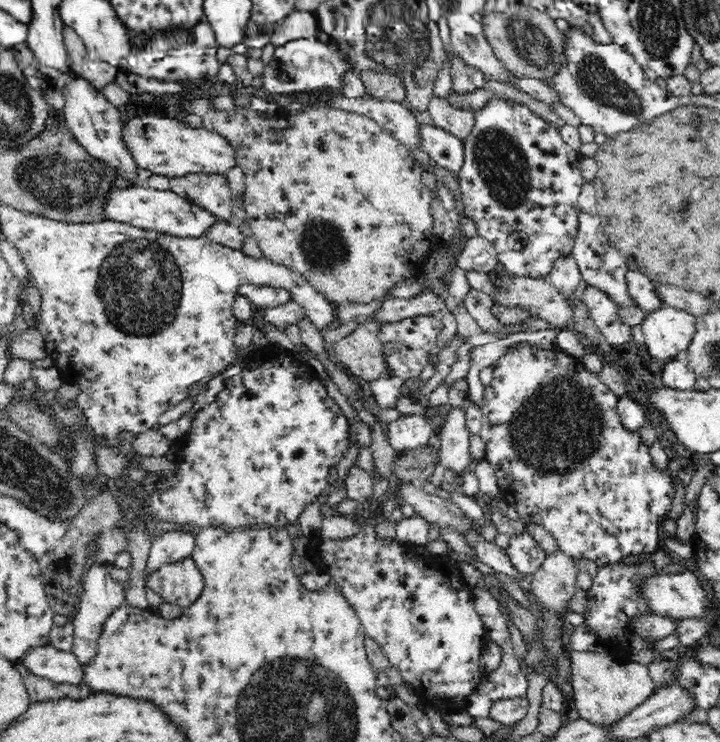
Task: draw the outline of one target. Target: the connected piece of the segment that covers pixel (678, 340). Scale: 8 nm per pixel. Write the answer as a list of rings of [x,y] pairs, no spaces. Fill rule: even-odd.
[[[666,305],[649,314],[640,331],[651,356],[666,362],[686,353],[693,342],[697,324],[698,317],[693,313]]]

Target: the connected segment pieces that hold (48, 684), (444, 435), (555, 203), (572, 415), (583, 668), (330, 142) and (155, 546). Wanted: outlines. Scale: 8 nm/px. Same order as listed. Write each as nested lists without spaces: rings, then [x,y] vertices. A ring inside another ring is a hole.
[[[17,663],[16,667],[25,677],[29,700],[32,703],[56,699],[81,701],[92,695],[91,690],[82,684],[78,685],[70,682],[59,683],[46,677],[32,675],[22,665],[17,665]]]
[[[452,408],[441,431],[440,466],[445,470],[452,470],[460,480],[478,460],[474,459],[470,450],[470,434],[465,426],[465,414],[461,410]]]
[[[493,95],[474,113],[474,126],[462,140],[464,161],[456,183],[464,214],[476,223],[477,234],[495,246],[505,274],[548,279],[556,264],[570,258],[576,247],[580,214],[577,202],[586,180],[580,168],[581,154],[564,142],[559,132],[526,104]]]
[[[526,343],[518,348],[512,348],[506,358],[502,358],[502,366],[494,370],[494,378],[490,386],[485,388],[484,405],[481,408],[483,428],[479,437],[484,441],[484,460],[488,461],[496,472],[498,486],[500,486],[500,499],[510,504],[518,511],[521,518],[528,524],[540,524],[549,530],[556,540],[557,550],[577,561],[590,560],[600,568],[604,565],[616,565],[627,555],[651,554],[658,547],[658,524],[671,508],[675,496],[675,486],[672,483],[670,472],[658,472],[652,467],[649,447],[638,434],[627,432],[622,426],[617,412],[617,400],[601,384],[596,373],[587,371],[583,364],[570,355],[557,350],[537,350]]]
[[[571,652],[571,684],[573,700],[580,718],[608,724],[616,722],[624,713],[655,692],[654,680],[649,675],[647,665],[634,660],[618,659],[611,654],[602,655],[594,652]]]
[[[194,99],[190,103],[184,103],[187,112],[203,118],[204,128],[223,136],[234,149],[235,163],[242,169],[245,180],[242,192],[243,208],[246,212],[245,221],[250,225],[253,237],[261,248],[262,257],[300,275],[304,282],[324,295],[324,298],[335,307],[349,302],[370,304],[376,300],[386,300],[388,294],[400,282],[410,281],[419,273],[423,273],[424,264],[429,260],[428,256],[443,245],[441,237],[435,230],[436,218],[432,217],[432,191],[422,183],[422,170],[419,164],[413,159],[410,149],[405,144],[370,118],[330,107],[310,107],[284,120],[264,120],[256,112],[248,109],[234,108],[230,111],[218,111],[213,107],[210,99]]]
[[[178,531],[153,538],[144,570],[144,587],[147,586],[149,578],[157,574],[162,567],[190,558],[194,548],[194,538],[195,536],[190,536],[190,533]]]

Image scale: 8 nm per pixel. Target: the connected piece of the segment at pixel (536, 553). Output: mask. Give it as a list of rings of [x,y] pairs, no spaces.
[[[527,532],[509,537],[509,542],[502,548],[502,552],[511,564],[511,570],[524,577],[529,577],[547,555]]]

